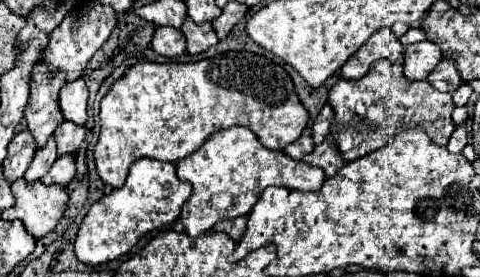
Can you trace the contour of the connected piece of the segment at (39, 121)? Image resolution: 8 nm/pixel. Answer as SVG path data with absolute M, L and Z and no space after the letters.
M38 62L30 78L30 102L24 110L24 118L32 136L38 142L38 148L54 134L58 124L64 122L64 116L58 106L58 94L66 84L66 74L62 70L48 70L44 62Z

